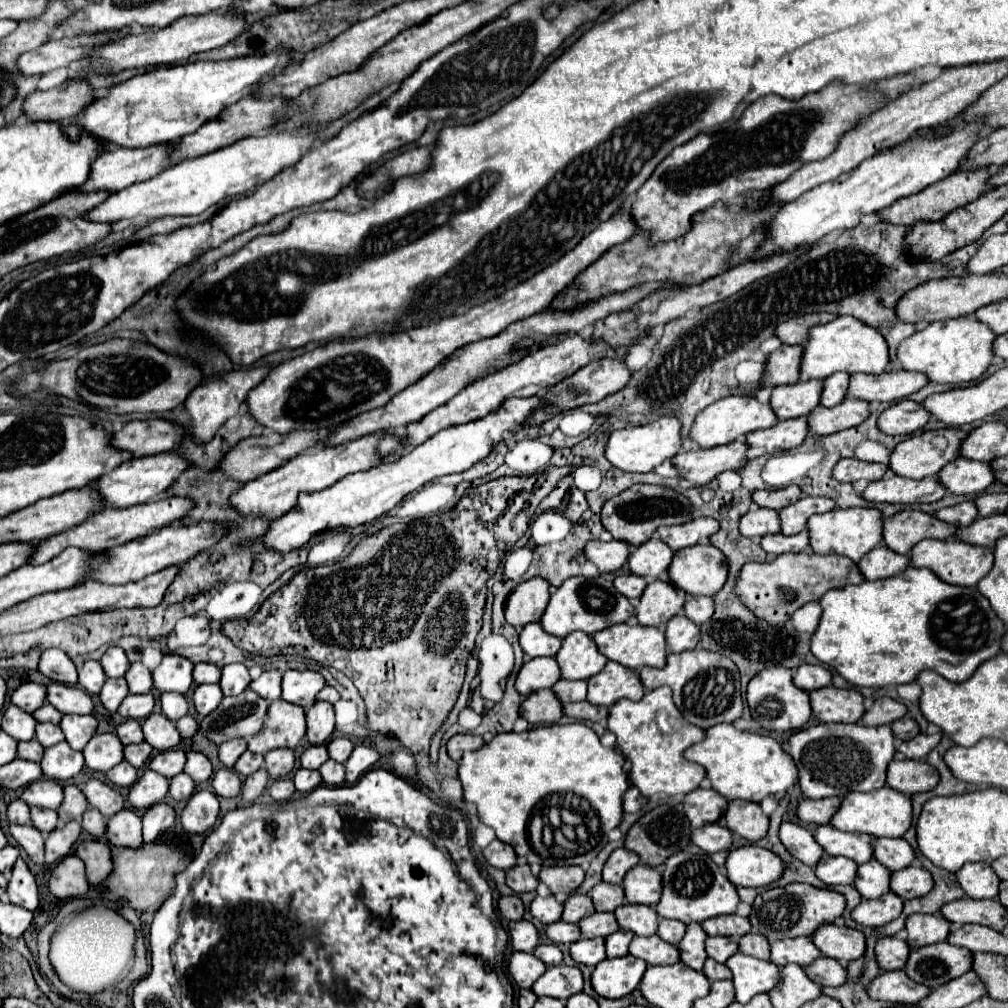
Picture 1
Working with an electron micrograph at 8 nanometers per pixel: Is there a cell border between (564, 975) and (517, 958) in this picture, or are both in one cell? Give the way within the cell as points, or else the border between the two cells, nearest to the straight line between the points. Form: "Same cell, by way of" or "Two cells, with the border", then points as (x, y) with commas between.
Two cells, with the border (531, 989), (533, 987), (533, 984), (545, 973), (546, 967)

